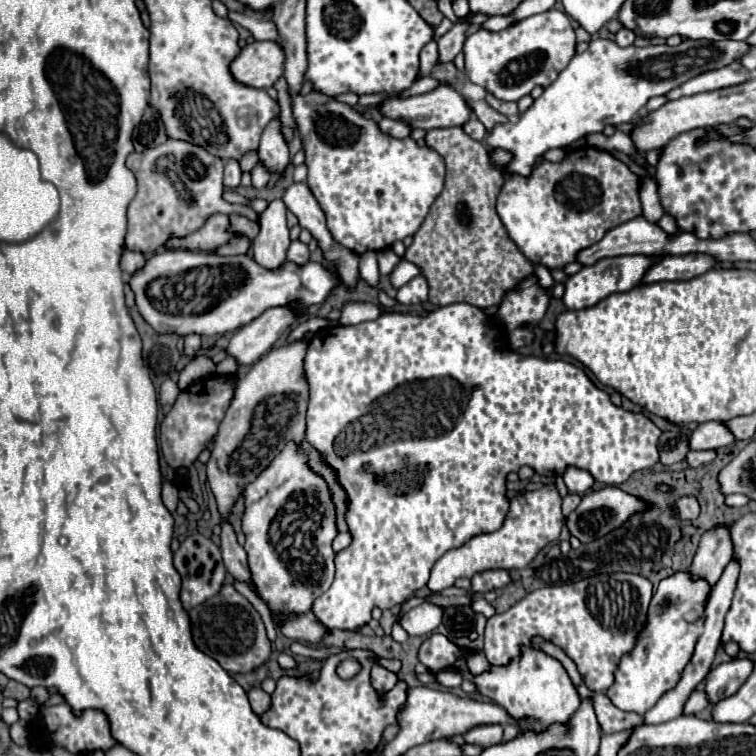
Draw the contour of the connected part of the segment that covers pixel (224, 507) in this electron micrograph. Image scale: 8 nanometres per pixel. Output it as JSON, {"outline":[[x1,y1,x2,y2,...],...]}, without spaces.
{"outline":[[307,339,293,341,283,347,273,347,267,355,253,363,251,371,237,381,235,397,219,425,219,433,211,449,207,479,221,513,221,553,227,571,239,581,249,583,249,567,245,549,239,545,233,525,229,523,229,513,235,501,243,497,245,487,271,465,271,461,285,449,289,441,295,445,303,443,305,413,309,403,309,383,303,369,307,349]]}

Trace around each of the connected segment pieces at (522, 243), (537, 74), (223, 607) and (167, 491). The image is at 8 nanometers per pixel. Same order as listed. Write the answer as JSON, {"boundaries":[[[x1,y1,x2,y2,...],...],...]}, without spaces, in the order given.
{"boundaries":[[[581,147,563,161,539,161,529,177,507,175,497,197,497,215,519,251,549,269,575,261,577,251,597,243,605,231,641,215,639,179,607,151]],[[557,9,533,15,503,31,479,29,465,39,465,73,485,91,503,101,519,101,533,87,551,85,575,55,575,33,569,17]],[[223,585,215,597,193,607,189,617,195,647,213,657,227,673,251,673,271,655,271,641,267,639,261,615,233,585]],[[163,483,163,501,171,513,175,513,177,503,179,503,177,491,179,491,179,487,175,483]]]}

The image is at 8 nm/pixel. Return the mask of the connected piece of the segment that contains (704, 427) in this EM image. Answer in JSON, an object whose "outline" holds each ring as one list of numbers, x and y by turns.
{"outline":[[707,421,695,427,691,433,689,447,691,449,719,449,725,445,733,445,737,439,731,429,723,421]]}

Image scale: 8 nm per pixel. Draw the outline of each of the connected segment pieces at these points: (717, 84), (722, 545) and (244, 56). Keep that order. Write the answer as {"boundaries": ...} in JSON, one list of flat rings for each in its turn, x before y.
{"boundaries":[[[737,60,735,63,731,63,729,67,707,71,707,73,701,73,693,79,685,81,681,87,675,87,665,97,667,99,679,99,685,95,695,95,695,93,703,93,703,91,715,91,715,89,739,85,739,83,745,83,747,79,749,79,749,71]],[[719,523,707,529,701,537,699,549,693,557,691,571,693,575,705,575,709,583,717,583,725,565,733,557,733,541,731,541,731,525]],[[255,41,239,51,229,69,235,81,255,89,269,89,283,75,283,61,285,55,281,45,271,41]]]}

